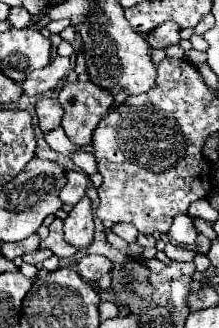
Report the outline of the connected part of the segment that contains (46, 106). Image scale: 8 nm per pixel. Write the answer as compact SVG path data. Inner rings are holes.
M42 97L38 103L36 103L36 115L40 119L40 129L42 131L50 131L54 127L60 125L60 119L62 119L62 107L56 99L50 99L50 97Z

